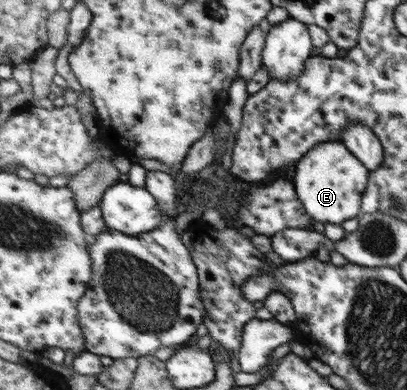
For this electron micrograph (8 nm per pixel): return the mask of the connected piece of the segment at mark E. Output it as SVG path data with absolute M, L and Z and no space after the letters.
M329 141L312 148L292 169L292 179L300 201L308 215L318 225L340 225L348 219L359 218L363 211L363 195L368 187L370 170L342 141Z

